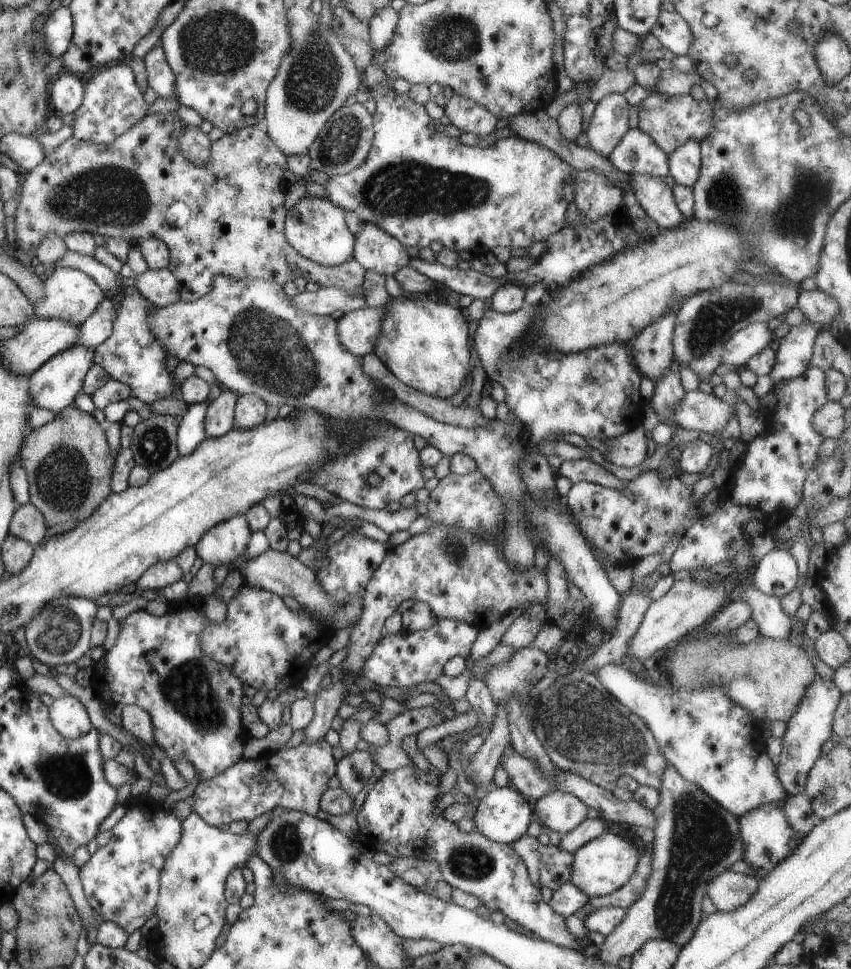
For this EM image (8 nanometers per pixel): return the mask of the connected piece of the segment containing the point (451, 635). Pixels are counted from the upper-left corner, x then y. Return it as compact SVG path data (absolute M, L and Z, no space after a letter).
M437 619L428 630L400 630L380 639L372 656L364 662L362 675L378 686L392 688L410 688L420 682L432 682L440 674L446 662L453 656L469 656L472 643L479 634L475 625L464 620Z

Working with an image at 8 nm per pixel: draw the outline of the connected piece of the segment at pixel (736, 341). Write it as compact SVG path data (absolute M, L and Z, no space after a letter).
M756 322L748 324L730 337L730 340L722 348L722 364L728 364L732 368L744 367L746 362L766 348L771 342L773 331L769 329L768 322Z

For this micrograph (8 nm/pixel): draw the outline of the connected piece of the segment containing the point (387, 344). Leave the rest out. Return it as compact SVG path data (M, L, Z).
M390 295L387 302L381 307L386 310L386 316L382 316L380 336L374 342L374 354L386 364L390 372L400 382L410 386L418 392L450 400L468 380L470 376L470 348L468 348L469 322L461 312L461 308L454 308L443 301L410 300L404 296L392 298Z

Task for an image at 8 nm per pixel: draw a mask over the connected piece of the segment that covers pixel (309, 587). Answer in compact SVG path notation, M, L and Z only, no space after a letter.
M268 548L260 556L252 558L243 564L240 571L245 585L272 591L284 598L294 598L322 626L327 626L332 630L352 628L355 624L358 624L358 620L362 616L364 602L362 595L352 596L352 598L348 598L348 602L342 602L342 604L334 602L332 598L326 596L326 592L322 590L322 586L316 580L315 570L305 566L297 557L290 555L288 552Z

